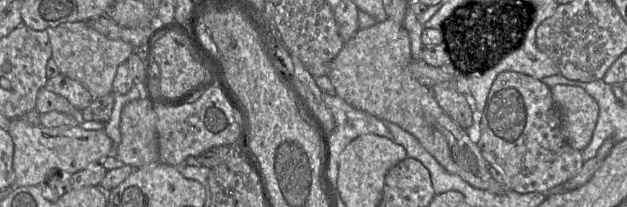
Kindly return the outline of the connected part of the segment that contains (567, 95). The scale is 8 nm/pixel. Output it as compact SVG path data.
M556 85L550 89L561 116L561 131L566 142L582 151L592 139L599 114L598 103L579 86Z

